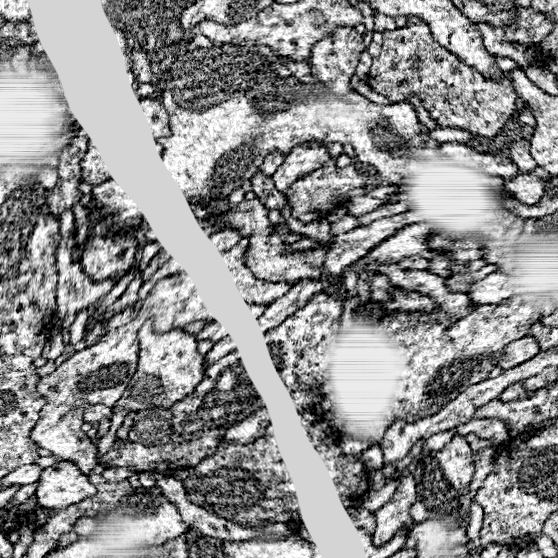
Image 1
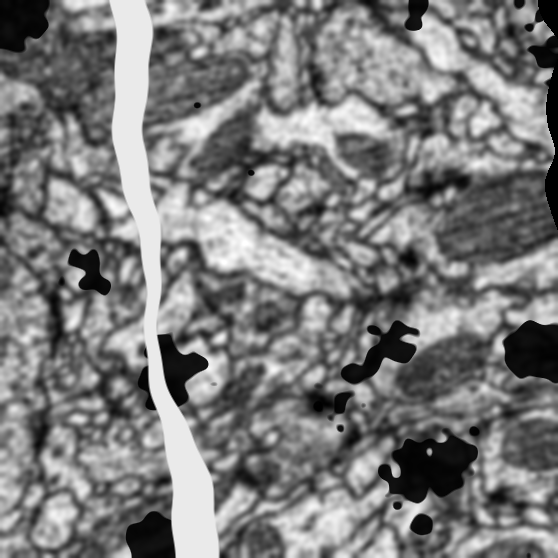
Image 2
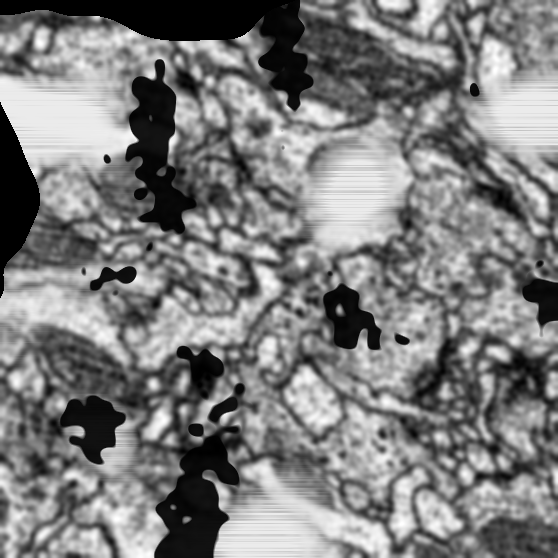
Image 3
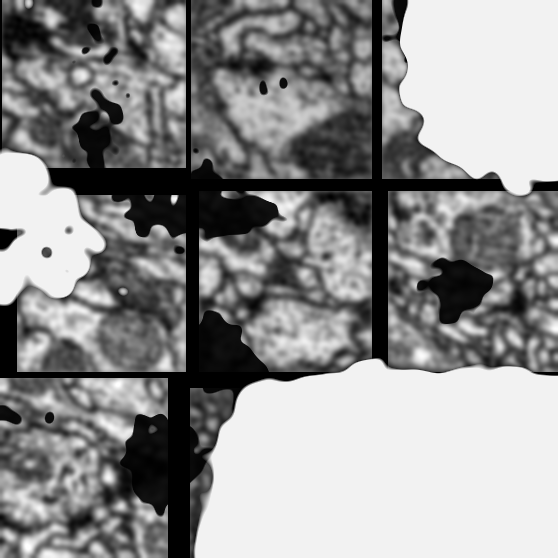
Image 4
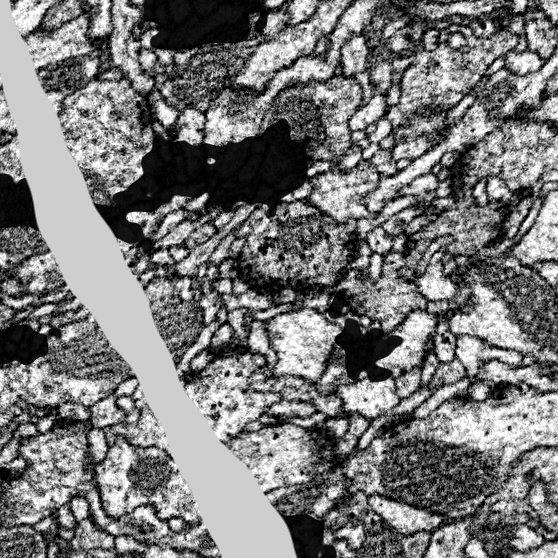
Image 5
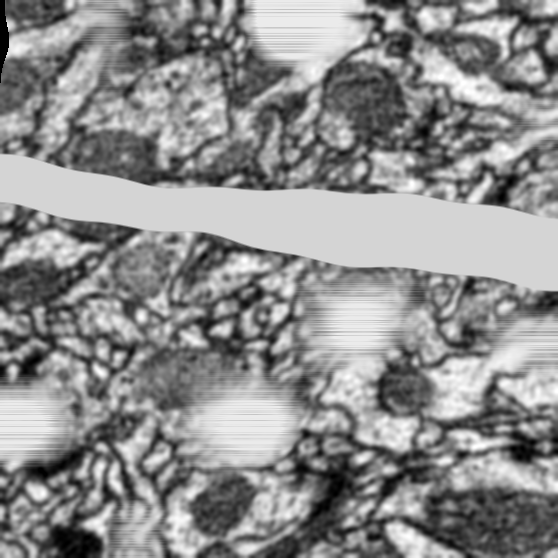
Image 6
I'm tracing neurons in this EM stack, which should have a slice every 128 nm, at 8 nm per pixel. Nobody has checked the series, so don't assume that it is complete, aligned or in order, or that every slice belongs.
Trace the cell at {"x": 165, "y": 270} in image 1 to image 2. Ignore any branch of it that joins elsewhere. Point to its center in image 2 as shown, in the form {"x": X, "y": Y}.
{"x": 176, "y": 258}

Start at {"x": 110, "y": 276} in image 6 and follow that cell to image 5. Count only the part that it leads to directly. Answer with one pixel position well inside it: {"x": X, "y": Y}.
{"x": 44, "y": 272}

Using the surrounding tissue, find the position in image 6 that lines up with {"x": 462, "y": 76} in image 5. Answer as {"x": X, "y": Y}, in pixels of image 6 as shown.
{"x": 543, "y": 77}

